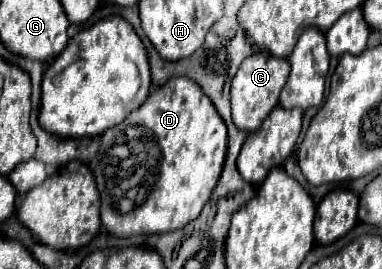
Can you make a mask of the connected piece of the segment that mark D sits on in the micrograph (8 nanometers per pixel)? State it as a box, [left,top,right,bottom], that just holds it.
[92,78,226,238]

